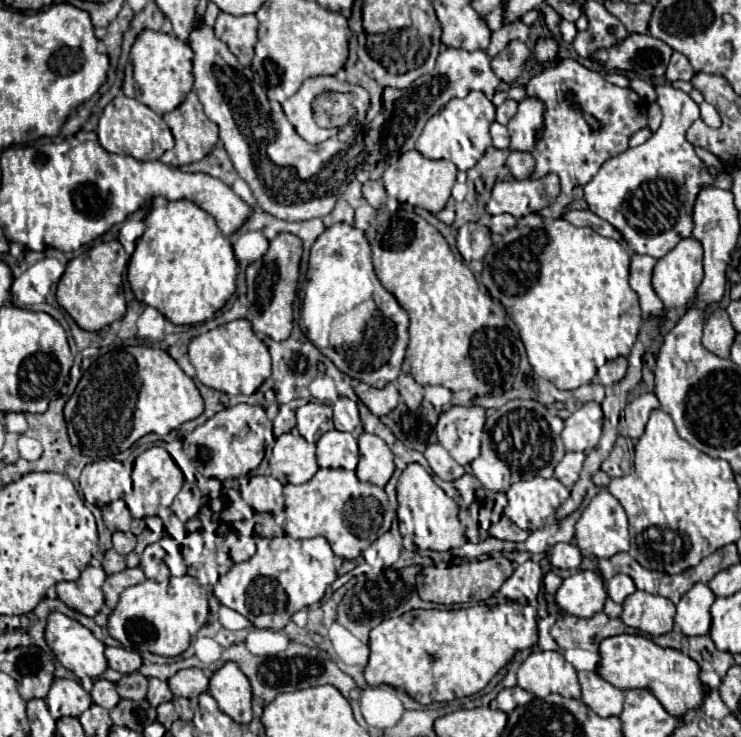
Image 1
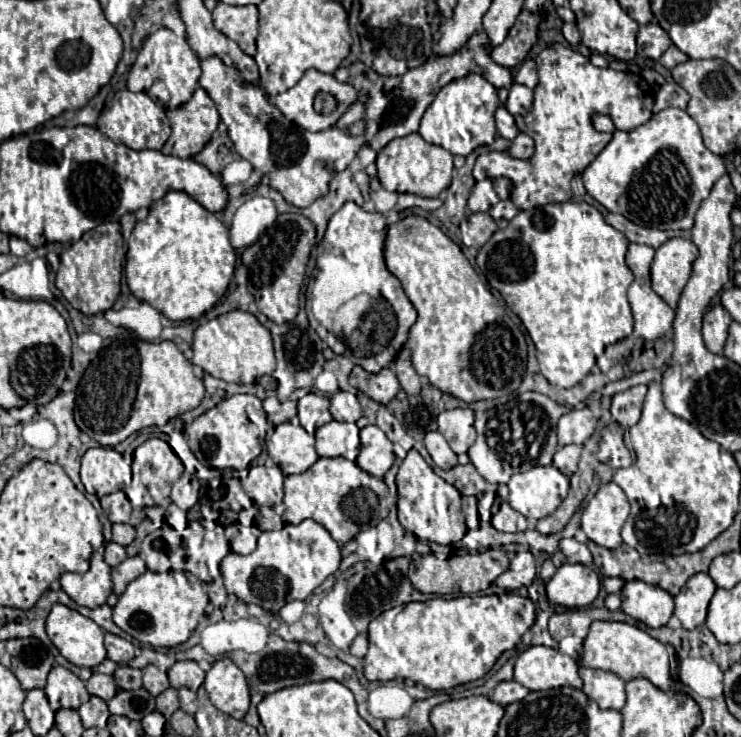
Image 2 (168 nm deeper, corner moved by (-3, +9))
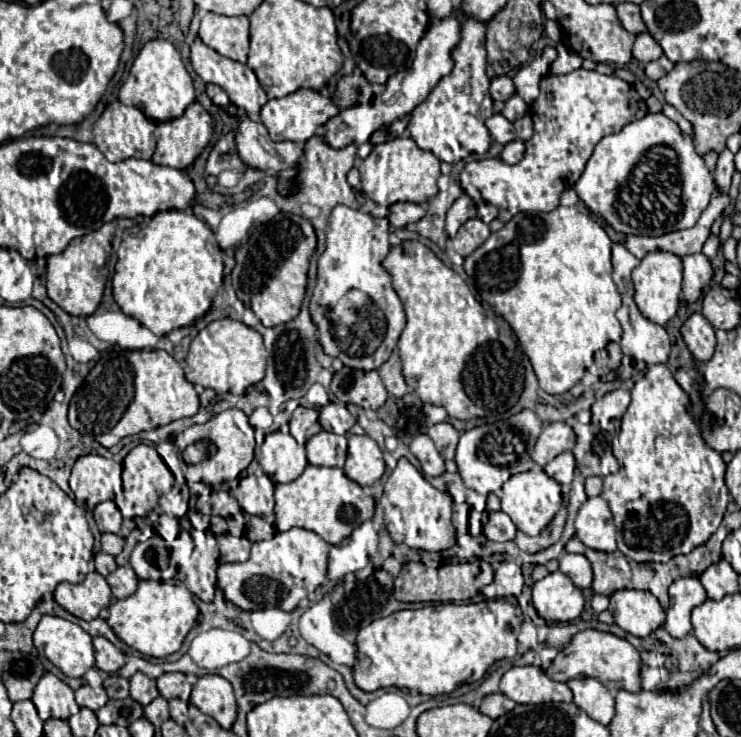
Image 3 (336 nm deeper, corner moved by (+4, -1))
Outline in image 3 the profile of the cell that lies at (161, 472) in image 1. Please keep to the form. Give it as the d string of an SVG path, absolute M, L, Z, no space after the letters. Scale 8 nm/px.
M139 444L123 460L123 498L115 498L115 504L119 506L123 518L145 516L151 510L155 510L159 498L167 494L171 486L173 486L173 474L163 462L163 458L157 454L157 450L153 446Z

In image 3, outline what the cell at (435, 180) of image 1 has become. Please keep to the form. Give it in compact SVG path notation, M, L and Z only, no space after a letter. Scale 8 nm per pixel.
M395 138L377 144L371 150L371 154L365 160L361 160L359 172L363 194L369 196L379 206L391 206L395 202L423 204L439 192L437 188L437 180L441 176L439 160L431 152L417 148L417 144L411 138Z

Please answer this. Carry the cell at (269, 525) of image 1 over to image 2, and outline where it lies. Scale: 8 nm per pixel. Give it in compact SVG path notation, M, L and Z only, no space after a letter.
M260 506L258 514L255 517L255 524L260 529L261 533L264 531L281 530L285 523L282 521L282 515L278 515L273 508L267 506Z

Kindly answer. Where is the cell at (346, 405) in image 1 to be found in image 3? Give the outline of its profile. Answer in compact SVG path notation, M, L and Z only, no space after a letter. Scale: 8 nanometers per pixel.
M327 404L319 410L319 424L325 432L333 432L333 434L347 434L351 430L351 426L357 420L349 414L349 410L345 408L345 404Z

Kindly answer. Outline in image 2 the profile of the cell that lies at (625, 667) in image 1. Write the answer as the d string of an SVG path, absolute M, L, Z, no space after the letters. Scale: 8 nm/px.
M600 620L594 622L590 626L588 636L584 638L578 666L614 672L624 682L634 680L634 678L646 678L654 686L664 688L664 690L672 690L678 682L678 676L676 676L678 660L676 660L674 648L654 640L644 630L640 630L638 626L630 626L626 622L600 622Z

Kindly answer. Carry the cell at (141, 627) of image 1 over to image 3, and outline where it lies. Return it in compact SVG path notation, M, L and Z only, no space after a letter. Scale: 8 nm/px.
M141 580L135 594L111 602L109 612L111 616L107 618L107 624L117 634L117 638L141 654L153 658L165 658L177 652L199 616L193 594L181 580Z

